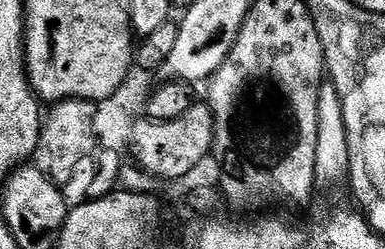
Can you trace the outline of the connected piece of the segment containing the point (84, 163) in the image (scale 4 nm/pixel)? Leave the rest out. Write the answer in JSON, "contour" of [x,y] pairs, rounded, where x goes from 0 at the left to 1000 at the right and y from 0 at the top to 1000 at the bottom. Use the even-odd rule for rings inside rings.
{"contour":[[[197,402],[151,410],[135,438],[109,498],[106,554],[112,606],[119,606],[132,655],[130,699],[169,735],[231,735],[249,711],[260,655],[265,703],[278,719],[299,715],[309,695],[312,635],[275,606],[262,614],[260,639],[249,622],[262,606],[252,542],[252,438],[229,406]]]}

